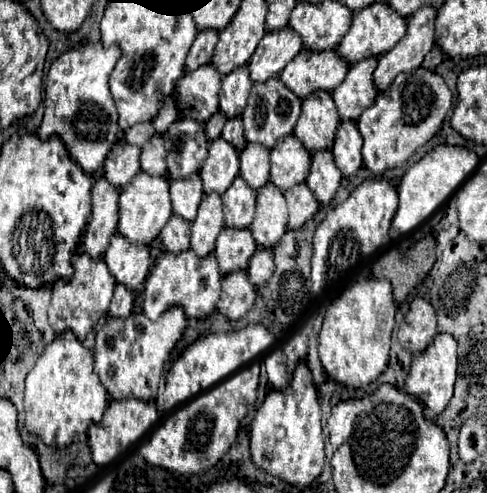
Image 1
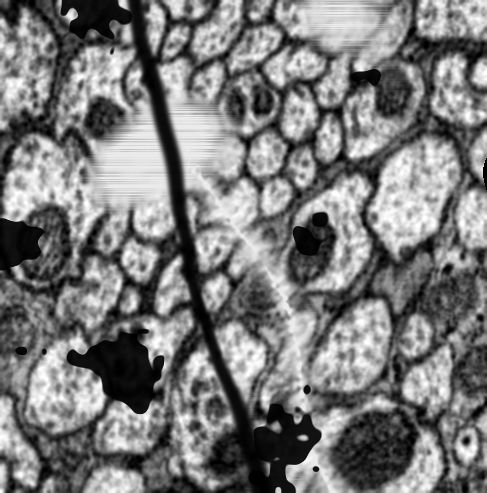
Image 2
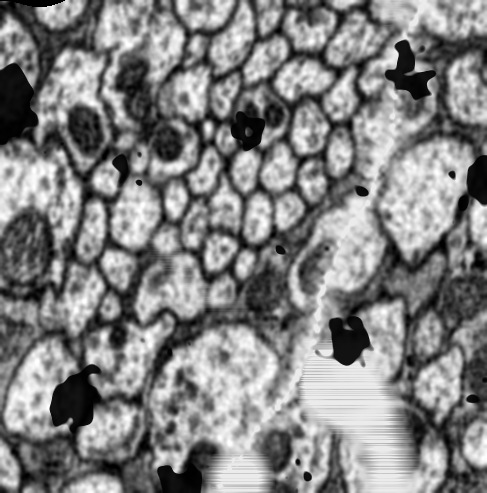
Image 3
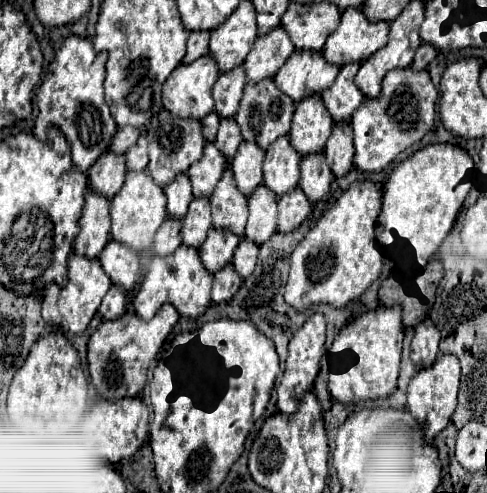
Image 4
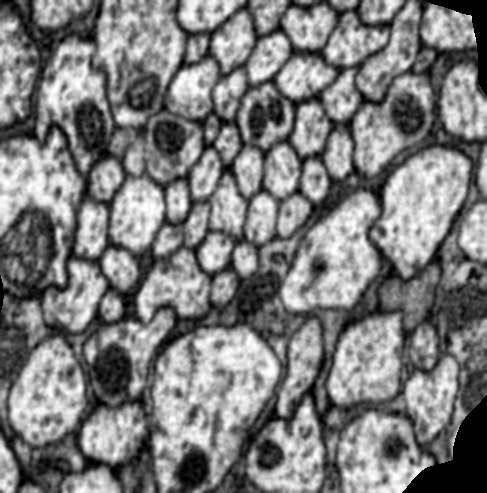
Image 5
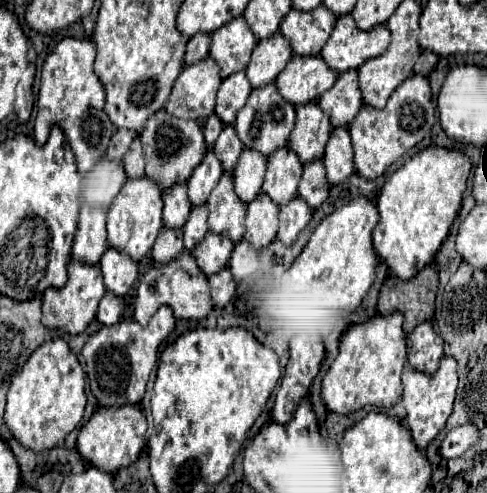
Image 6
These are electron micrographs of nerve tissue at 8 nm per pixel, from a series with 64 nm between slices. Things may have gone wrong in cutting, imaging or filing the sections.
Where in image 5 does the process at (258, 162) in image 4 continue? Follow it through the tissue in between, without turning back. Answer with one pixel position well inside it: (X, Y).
(248, 168)

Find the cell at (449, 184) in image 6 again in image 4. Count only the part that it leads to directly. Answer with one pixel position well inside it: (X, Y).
(422, 200)

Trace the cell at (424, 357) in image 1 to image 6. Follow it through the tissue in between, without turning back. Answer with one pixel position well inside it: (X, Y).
(428, 399)

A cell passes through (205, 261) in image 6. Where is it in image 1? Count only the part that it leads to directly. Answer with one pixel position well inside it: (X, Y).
(234, 247)

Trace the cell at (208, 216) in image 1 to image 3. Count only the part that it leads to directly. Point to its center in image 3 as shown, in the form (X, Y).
(195, 228)

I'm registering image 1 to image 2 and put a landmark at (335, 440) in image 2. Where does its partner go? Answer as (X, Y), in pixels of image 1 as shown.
(351, 435)

